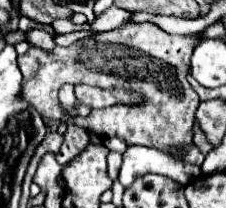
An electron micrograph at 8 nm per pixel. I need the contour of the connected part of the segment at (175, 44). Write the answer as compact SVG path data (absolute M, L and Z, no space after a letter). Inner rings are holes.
M127 23L113 31L83 39L69 49L57 47L53 53L45 53L31 47L17 59L23 73L23 99L37 107L43 117L67 121L57 99L57 91L65 83L87 83L105 89L121 87L137 91L145 97L141 105L93 109L89 117L77 117L75 123L103 139L119 135L127 141L127 145L143 145L171 153L193 143L193 117L199 107L199 97L187 83L187 71L191 51L197 43L197 35L169 35L153 23Z

